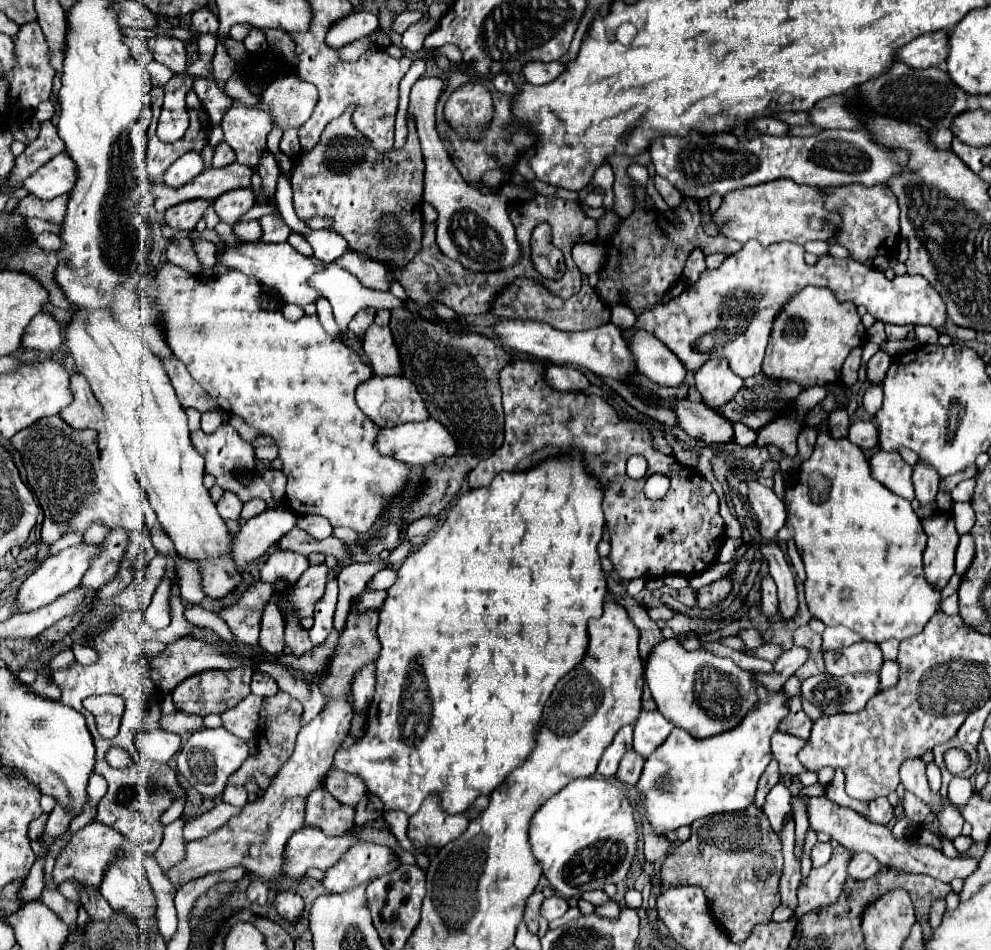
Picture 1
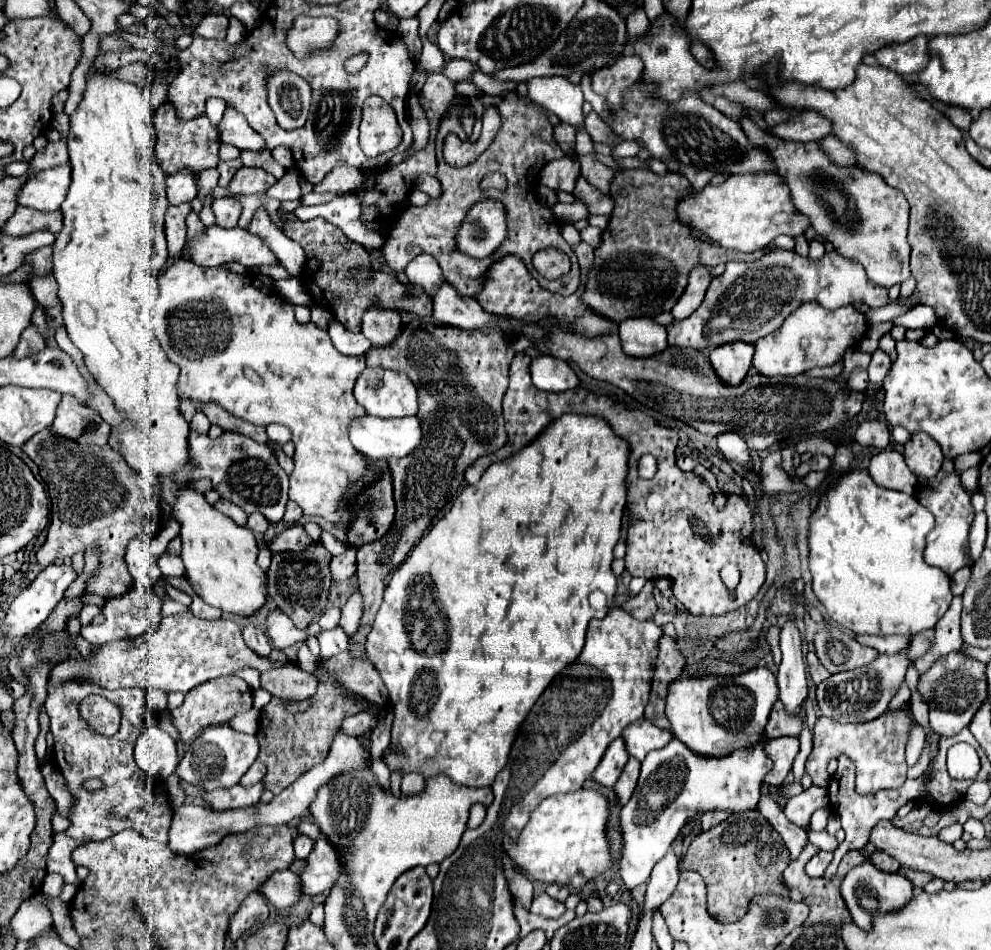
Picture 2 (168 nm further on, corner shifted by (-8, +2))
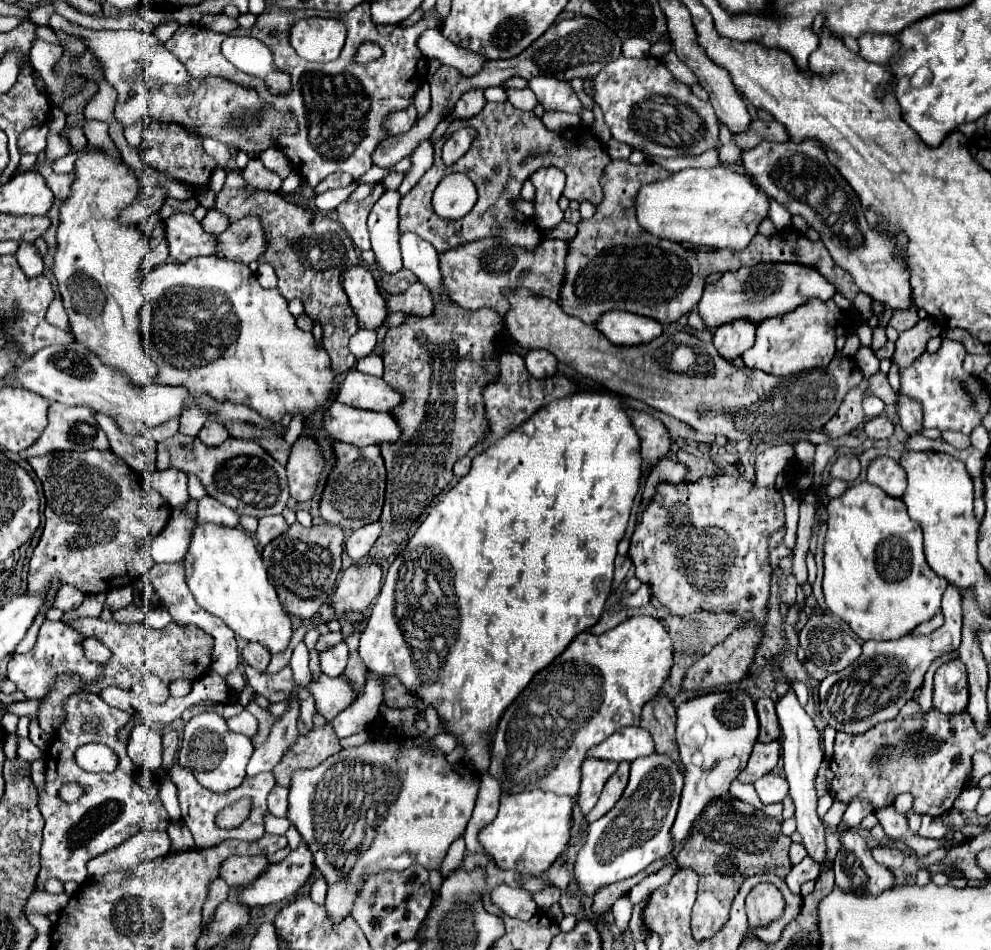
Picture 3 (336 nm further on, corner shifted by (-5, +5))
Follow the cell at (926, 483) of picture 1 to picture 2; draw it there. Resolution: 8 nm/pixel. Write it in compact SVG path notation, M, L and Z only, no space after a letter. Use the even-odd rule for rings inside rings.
M927 433L911 435L909 443L905 445L905 461L907 467L923 479L933 479L943 463L943 453Z

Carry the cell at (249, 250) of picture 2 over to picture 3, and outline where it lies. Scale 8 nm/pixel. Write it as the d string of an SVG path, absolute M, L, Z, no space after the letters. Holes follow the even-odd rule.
M176 212L164 220L164 234L172 262L188 262L190 258L216 252L216 236L202 230L192 214Z

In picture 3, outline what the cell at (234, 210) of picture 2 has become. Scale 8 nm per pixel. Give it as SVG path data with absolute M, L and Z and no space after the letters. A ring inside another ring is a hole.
M210 210L200 224L202 224L202 228L204 228L208 234L222 234L222 232L228 228L230 222L228 222L228 218L224 218L224 214L220 214L218 210Z

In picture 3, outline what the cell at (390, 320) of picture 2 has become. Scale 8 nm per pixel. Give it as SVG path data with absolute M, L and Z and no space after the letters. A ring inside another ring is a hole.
M362 264L346 268L342 272L342 288L348 294L356 316L360 318L360 328L376 330L386 318L386 308L384 296L370 270Z

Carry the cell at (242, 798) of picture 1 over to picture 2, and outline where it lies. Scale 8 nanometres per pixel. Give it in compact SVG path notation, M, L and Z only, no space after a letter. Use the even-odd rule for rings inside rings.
M255 761L255 763L249 767L249 771L241 777L239 785L241 785L241 787L251 787L251 785L259 783L259 781L263 779L263 775L265 775L265 765L263 765L261 761Z

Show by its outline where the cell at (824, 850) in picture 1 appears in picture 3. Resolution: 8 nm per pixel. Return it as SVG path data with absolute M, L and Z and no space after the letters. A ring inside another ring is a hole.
M806 856L800 864L792 866L790 874L786 876L786 884L792 894L800 894L800 886L806 880L816 880L818 874L820 874L820 866L816 866L816 862L812 862L812 858Z

